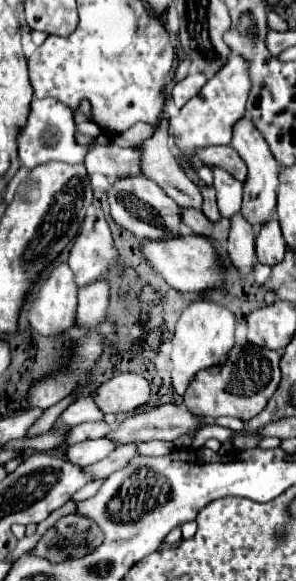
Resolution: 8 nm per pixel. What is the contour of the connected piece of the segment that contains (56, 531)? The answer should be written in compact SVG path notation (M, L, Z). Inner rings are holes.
M69 513L63 515L53 527L49 527L29 553L57 565L67 559L89 555L103 541L105 535L93 519L81 517L79 513Z

